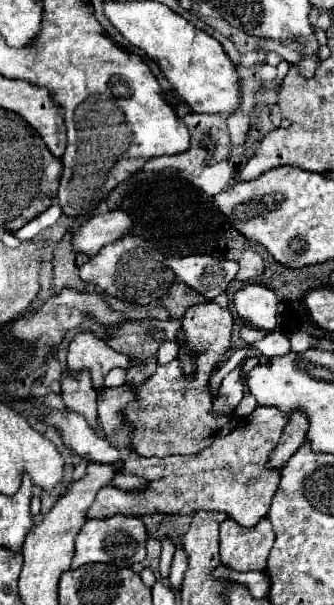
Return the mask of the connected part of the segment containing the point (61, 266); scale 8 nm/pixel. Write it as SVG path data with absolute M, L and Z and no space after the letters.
M65 234L53 254L53 272L55 272L53 290L59 292L63 286L69 286L69 288L85 292L85 288L89 288L89 286L87 286L87 282L81 282L79 268L87 260L89 260L89 254L75 252L71 246L71 234Z

